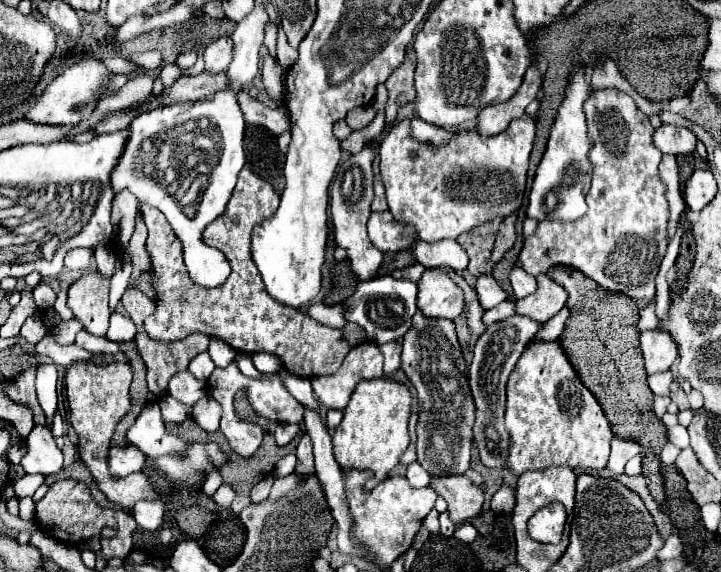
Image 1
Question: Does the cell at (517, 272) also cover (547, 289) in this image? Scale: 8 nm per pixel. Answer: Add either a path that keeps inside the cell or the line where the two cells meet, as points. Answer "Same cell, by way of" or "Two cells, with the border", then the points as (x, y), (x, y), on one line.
Two cells, with the border (517, 300), (523, 299), (524, 297), (532, 295), (532, 293), (536, 292), (536, 278)

